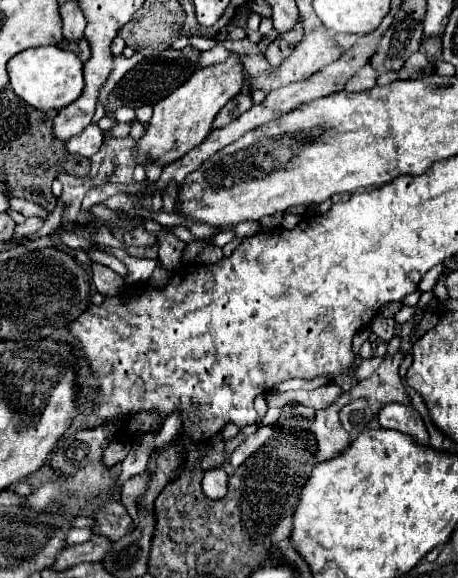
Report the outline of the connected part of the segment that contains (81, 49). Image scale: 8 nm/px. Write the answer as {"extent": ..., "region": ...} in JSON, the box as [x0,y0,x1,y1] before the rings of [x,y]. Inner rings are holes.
{"extent":[62,40,90,62],"region":[[[62,40],[62,44],[64,44],[64,48],[76,52],[76,56],[78,56],[82,62],[86,62],[86,60],[90,58],[90,44],[88,44],[86,40],[80,40],[80,42],[66,42],[66,40]]]}

